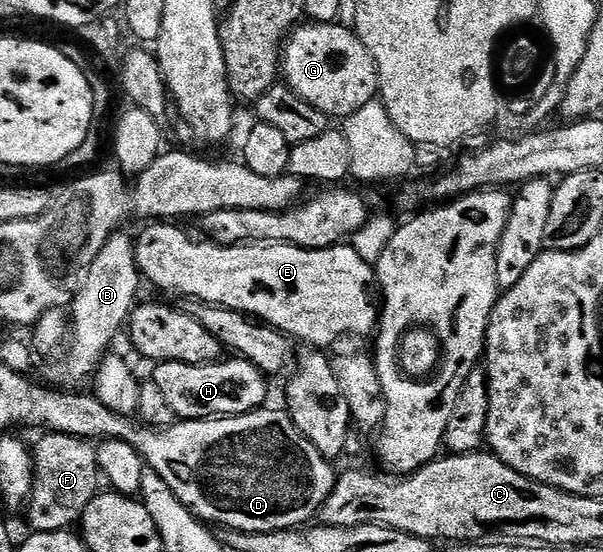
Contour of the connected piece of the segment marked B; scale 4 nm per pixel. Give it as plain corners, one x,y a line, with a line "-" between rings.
119,231
114,233
108,239
108,243
101,248
101,252
93,260
92,267
86,273
86,277
75,293
74,300
70,305
70,346
66,355
65,363
54,363
46,371
48,377
47,382
56,387
78,387
78,385
84,381
89,382
95,373
98,371
98,367
102,364
104,358
109,352
108,348
120,329
125,328
125,325
129,322
130,315
134,311
138,299
138,289
142,284
142,276
138,269
138,256
137,256
137,244
131,237
126,234
126,231

